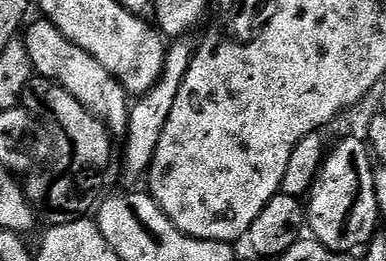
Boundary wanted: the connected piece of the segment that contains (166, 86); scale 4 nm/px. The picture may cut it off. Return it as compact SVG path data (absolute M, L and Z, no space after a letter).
M175 39L167 45L165 67L161 79L145 94L132 104L127 131L123 141L123 173L129 180L135 181L146 174L153 163L153 155L157 155L157 143L161 143L161 131L165 131L165 123L169 123L169 111L173 111L173 103L177 103L177 91L181 91L181 83L189 71L195 58L196 42L191 39Z

